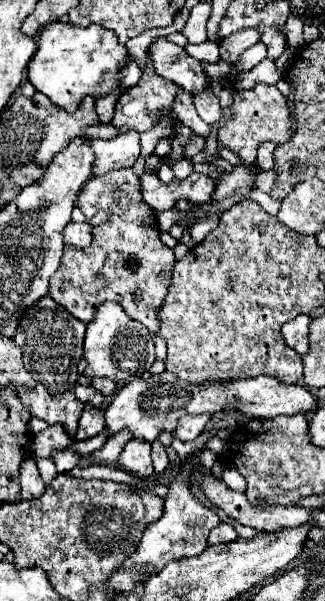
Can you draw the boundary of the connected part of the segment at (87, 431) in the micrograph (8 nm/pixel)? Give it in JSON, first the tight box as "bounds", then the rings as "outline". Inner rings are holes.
{"bounds":[76,404,104,440],"outline":[[[86,404],[82,410],[82,416],[78,420],[78,432],[76,432],[76,440],[86,440],[92,438],[96,434],[100,434],[102,428],[102,420],[104,420],[104,412],[92,404]]]}

